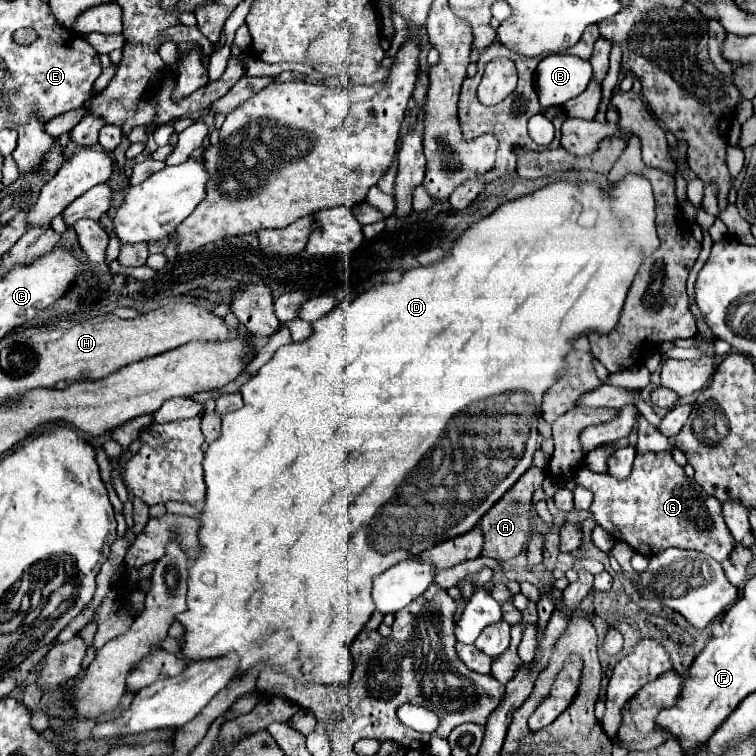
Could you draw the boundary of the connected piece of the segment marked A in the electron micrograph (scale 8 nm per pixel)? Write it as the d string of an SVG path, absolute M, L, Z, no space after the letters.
M529 467L525 475L519 477L519 481L481 517L479 527L485 533L485 545L483 545L483 555L485 557L515 557L519 551L527 547L527 539L533 533L533 523L531 523L531 495L535 489L543 485L543 471L539 467Z

